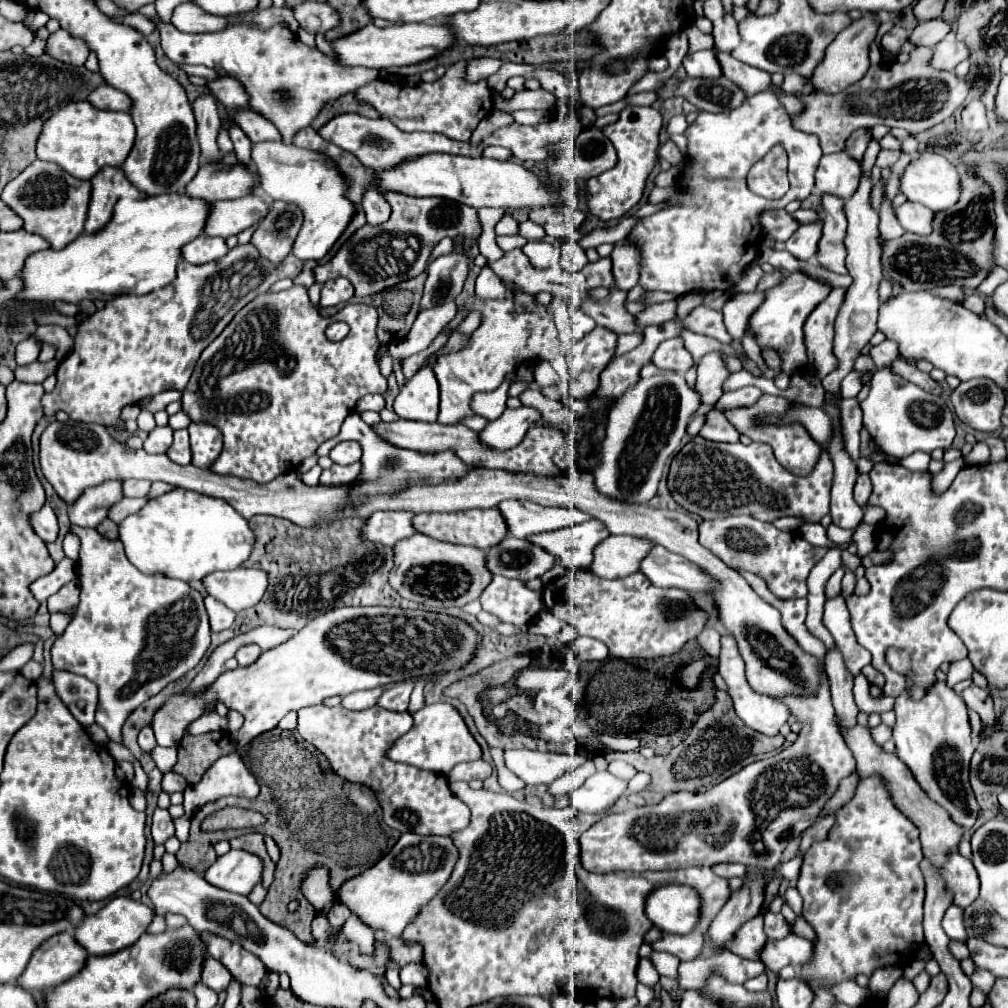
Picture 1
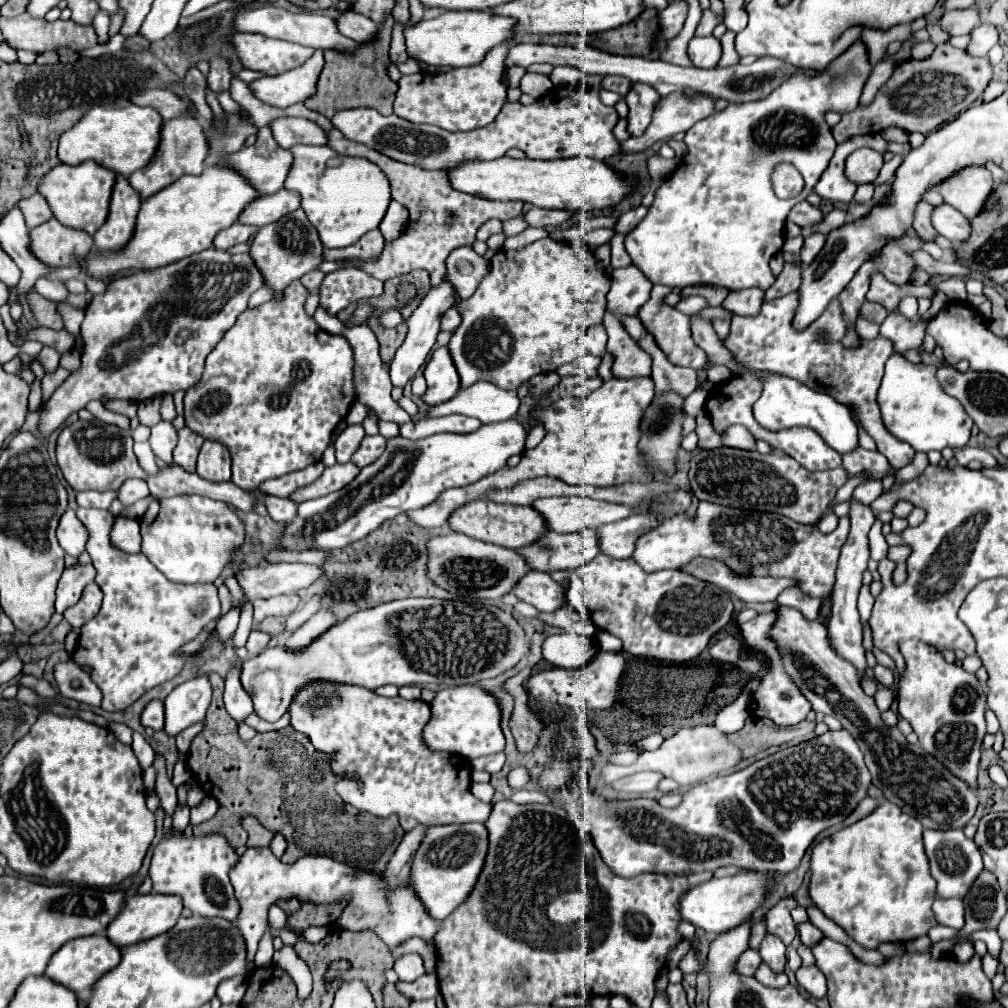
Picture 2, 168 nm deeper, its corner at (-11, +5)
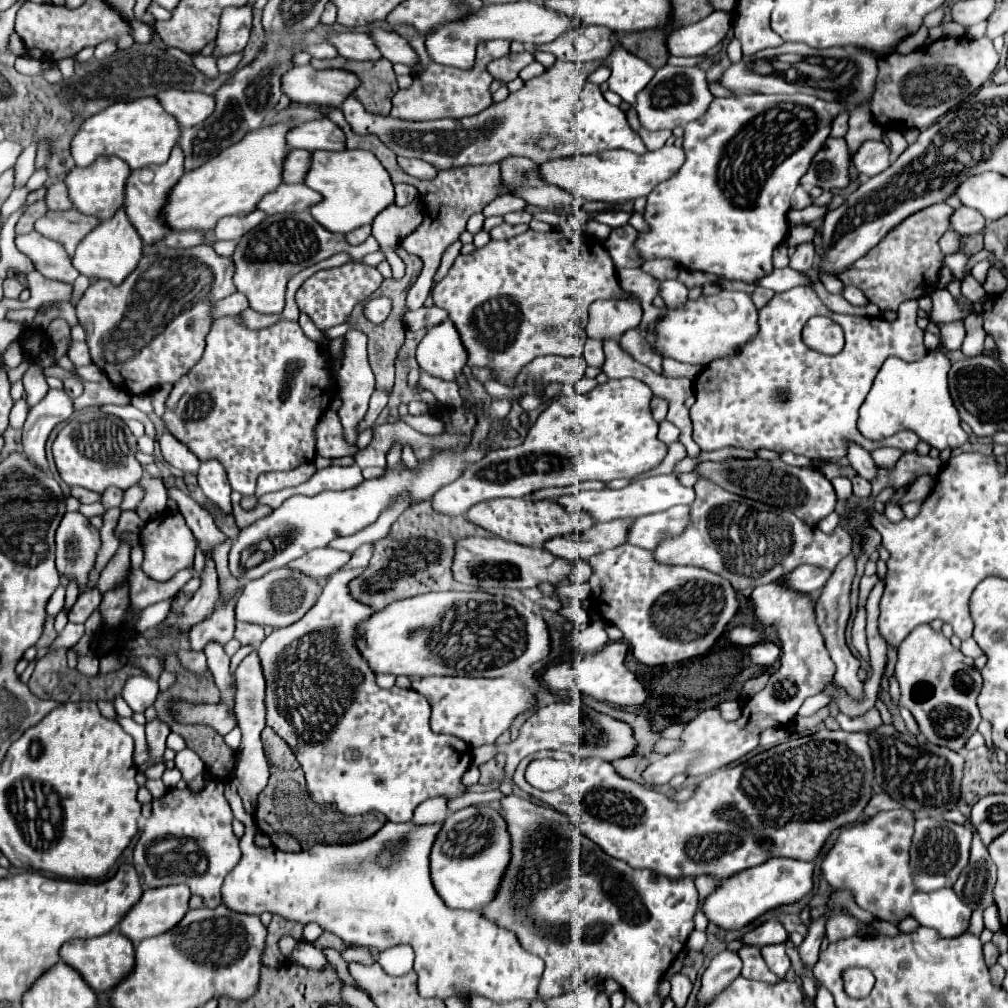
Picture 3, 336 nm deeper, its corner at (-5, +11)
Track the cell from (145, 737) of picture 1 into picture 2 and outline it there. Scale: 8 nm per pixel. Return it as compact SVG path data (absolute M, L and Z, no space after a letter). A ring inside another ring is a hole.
M158 699L150 701L140 715L140 723L144 727L152 727L154 731L160 731L164 727L164 703Z

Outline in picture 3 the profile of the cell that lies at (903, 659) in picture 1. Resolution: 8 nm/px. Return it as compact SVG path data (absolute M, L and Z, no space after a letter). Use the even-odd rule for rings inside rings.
M920 625L898 647L894 675L900 685L898 707L906 707L914 715L926 741L962 753L966 741L978 729L982 719L976 705L982 677L980 671L974 669L974 661L954 649L950 639L942 633L932 631L930 625Z

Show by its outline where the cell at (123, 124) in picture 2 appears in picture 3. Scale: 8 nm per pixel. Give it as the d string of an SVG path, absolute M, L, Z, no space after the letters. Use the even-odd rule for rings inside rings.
M140 97L134 101L118 101L88 117L72 137L70 153L78 167L90 165L98 155L116 155L126 161L130 169L140 169L166 163L178 137L180 131L174 117L170 117L170 113L166 113L154 97Z

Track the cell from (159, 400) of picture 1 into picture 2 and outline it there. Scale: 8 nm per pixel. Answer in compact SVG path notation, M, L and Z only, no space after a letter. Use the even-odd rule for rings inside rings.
M160 397L144 401L138 405L138 419L146 427L154 427L160 421Z

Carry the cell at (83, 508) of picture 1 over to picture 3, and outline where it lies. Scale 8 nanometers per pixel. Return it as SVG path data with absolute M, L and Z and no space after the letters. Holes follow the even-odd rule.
M72 487L72 497L76 497L80 503L94 503L94 501L100 501L102 495L84 487Z

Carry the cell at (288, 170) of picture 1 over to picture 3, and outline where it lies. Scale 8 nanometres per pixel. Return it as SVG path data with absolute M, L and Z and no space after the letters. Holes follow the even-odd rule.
M364 149L314 151L304 185L322 195L322 201L310 207L310 215L332 233L350 233L362 225L370 225L386 205L394 203L394 185L388 171L380 165L374 153Z

